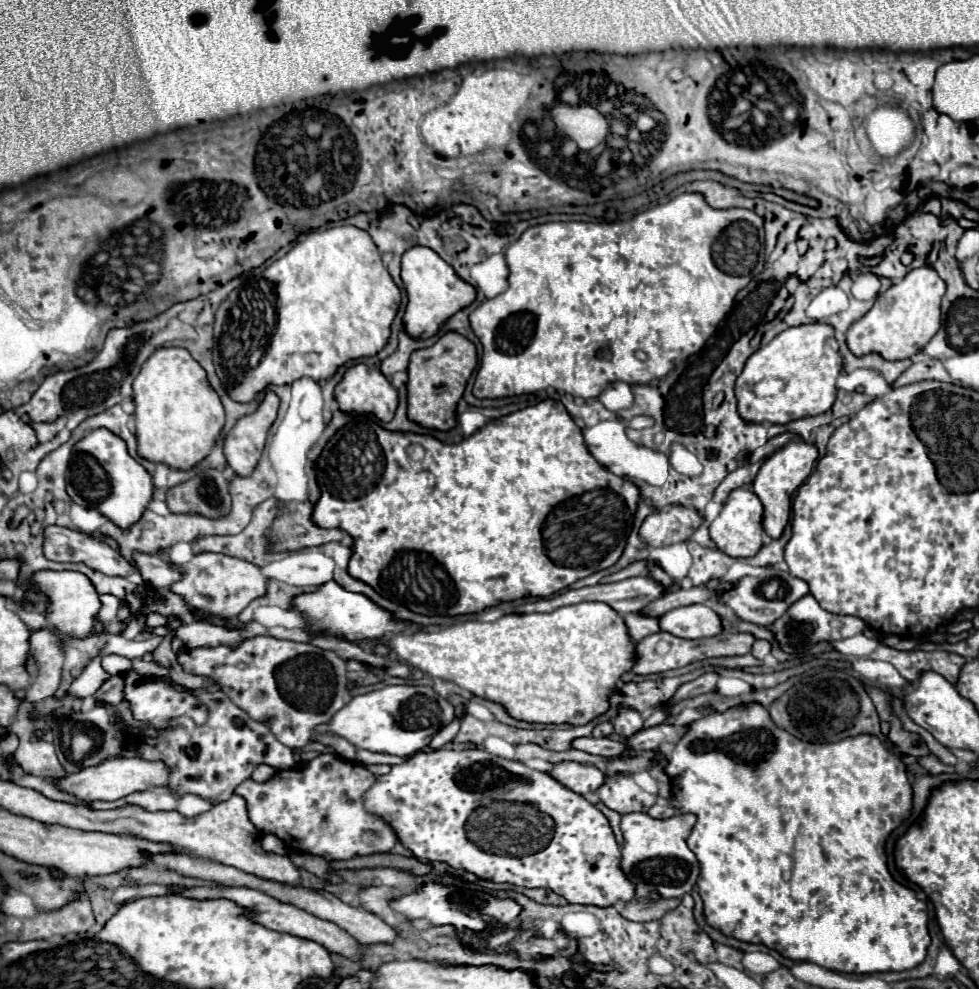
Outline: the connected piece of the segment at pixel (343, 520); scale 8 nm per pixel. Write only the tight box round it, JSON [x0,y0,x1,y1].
[312,399,640,617]

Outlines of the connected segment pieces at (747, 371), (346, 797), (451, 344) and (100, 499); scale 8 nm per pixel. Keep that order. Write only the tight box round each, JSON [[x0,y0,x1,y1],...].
[[736,323,844,425],[234,753,398,863],[408,333,478,431],[66,429,154,529]]

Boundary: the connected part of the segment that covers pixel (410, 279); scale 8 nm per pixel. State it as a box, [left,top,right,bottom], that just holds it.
[402,247,476,339]

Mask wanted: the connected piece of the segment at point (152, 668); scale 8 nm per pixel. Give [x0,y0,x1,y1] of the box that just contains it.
[132,659,170,677]

